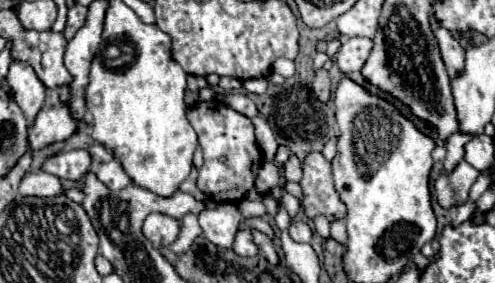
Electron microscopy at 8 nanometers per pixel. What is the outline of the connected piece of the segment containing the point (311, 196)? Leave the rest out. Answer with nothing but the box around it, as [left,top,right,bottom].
[300,153,344,221]

